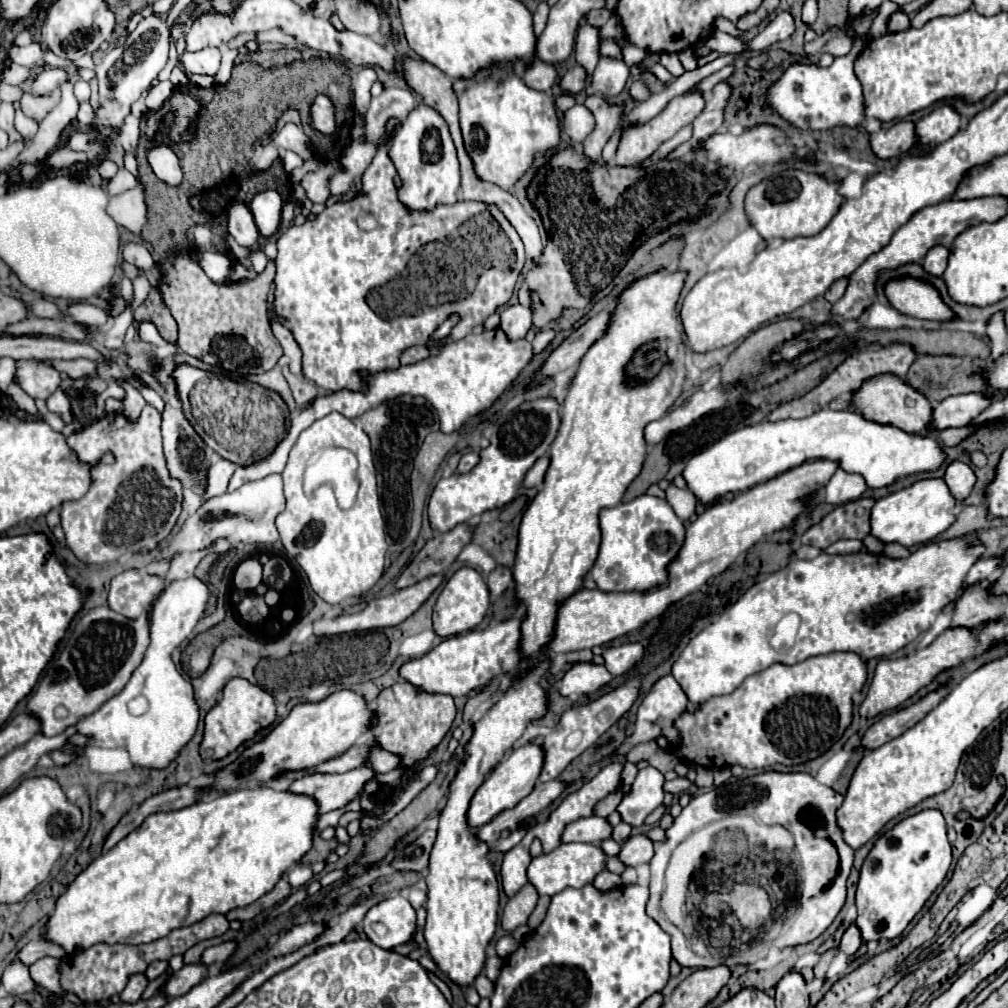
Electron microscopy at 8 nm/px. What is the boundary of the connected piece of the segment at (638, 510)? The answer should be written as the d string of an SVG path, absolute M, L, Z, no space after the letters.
M640 495L628 503L602 509L602 543L590 575L600 591L650 591L668 581L668 565L676 559L686 527L666 499Z

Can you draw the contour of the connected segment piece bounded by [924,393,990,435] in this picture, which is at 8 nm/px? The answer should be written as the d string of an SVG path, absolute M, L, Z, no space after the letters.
M982 393L956 395L940 403L932 403L932 421L924 435L932 435L932 431L944 431L950 427L962 427L988 405L990 405L990 399L984 397Z

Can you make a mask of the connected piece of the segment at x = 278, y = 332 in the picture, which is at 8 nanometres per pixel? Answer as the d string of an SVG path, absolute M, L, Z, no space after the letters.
M281 323L271 325L274 336L283 348L283 354L289 357L289 368L294 374L302 373L302 352L295 341L293 334Z

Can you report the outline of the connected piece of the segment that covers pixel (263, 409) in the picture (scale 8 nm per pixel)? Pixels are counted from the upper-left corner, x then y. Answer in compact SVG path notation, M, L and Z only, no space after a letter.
M188 363L176 365L172 371L172 379L176 381L178 397L188 397L192 415L196 417L196 421L200 421L200 427L206 431L206 435L226 451L222 453L222 457L230 459L232 463L248 467L260 459L266 459L282 441L286 431L288 407L278 393L258 383L232 381L224 375L216 375Z

